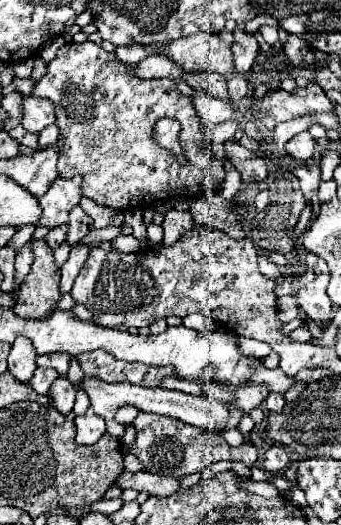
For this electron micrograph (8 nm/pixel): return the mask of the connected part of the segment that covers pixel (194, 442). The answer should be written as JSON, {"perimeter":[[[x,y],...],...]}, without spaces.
{"perimeter":[[[140,412],[132,424],[136,426],[138,434],[136,434],[136,442],[130,448],[130,452],[142,460],[144,470],[148,472],[162,472],[166,476],[188,476],[188,474],[208,468],[210,464],[218,460],[244,462],[246,466],[254,466],[258,460],[254,444],[242,444],[238,448],[232,448],[226,444],[222,436],[208,434],[190,424],[182,424],[180,420],[174,420],[170,416]]]}

